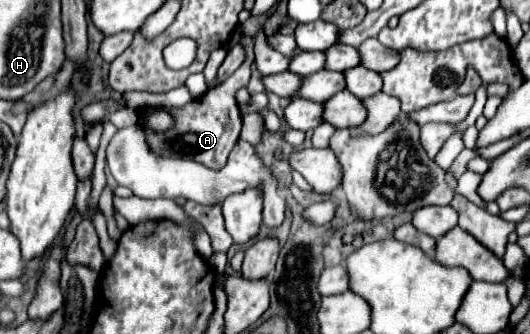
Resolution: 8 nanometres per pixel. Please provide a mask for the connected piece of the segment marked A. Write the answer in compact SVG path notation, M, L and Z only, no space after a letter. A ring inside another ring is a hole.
M245 36L245 38L241 38L241 44L247 50L247 60L225 82L207 90L201 98L197 98L181 108L165 108L173 118L177 118L177 126L173 124L173 128L169 128L169 132L153 132L151 128L145 128L145 138L149 140L149 148L153 148L153 152L157 152L161 156L197 160L199 164L205 164L209 168L223 168L223 164L227 162L229 150L235 146L239 132L241 132L241 114L237 108L235 92L241 86L247 86L251 66L253 66L253 38Z

